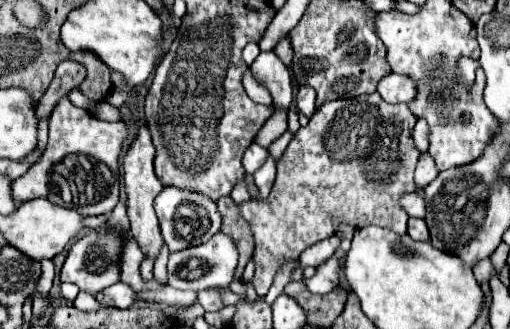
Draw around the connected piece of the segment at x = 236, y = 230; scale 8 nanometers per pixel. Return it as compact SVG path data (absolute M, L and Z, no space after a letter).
M222 196L216 204L218 204L218 210L222 214L222 234L228 234L236 242L238 252L240 252L234 278L242 279L246 262L248 262L248 258L252 256L252 250L254 250L254 238L250 234L248 224L244 220L240 220L238 208L236 208L236 204L230 196Z

